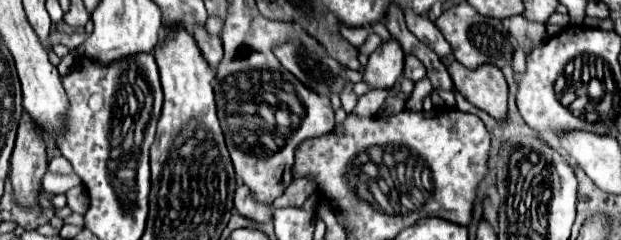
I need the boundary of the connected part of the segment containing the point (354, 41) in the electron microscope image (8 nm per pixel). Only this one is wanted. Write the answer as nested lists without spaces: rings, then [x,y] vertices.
[[[341,25],[341,35],[343,35],[351,45],[361,47],[361,45],[365,43],[365,39],[369,37],[369,31],[367,31],[365,27],[361,27],[361,29],[347,29],[347,27]]]

